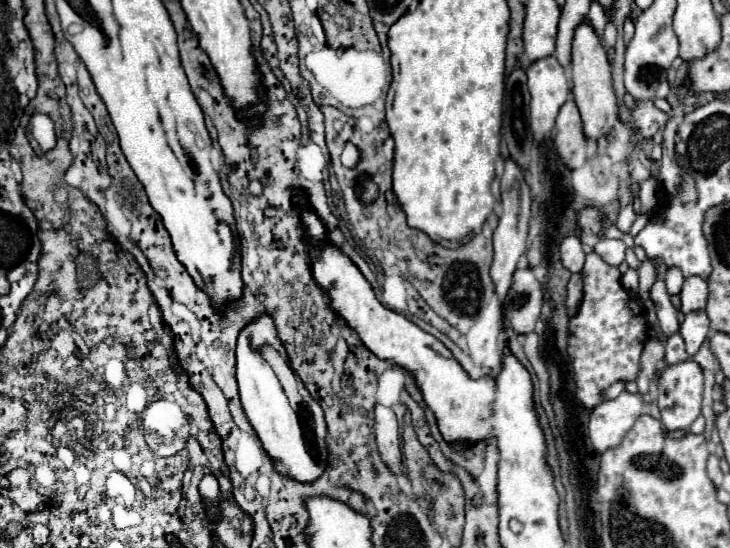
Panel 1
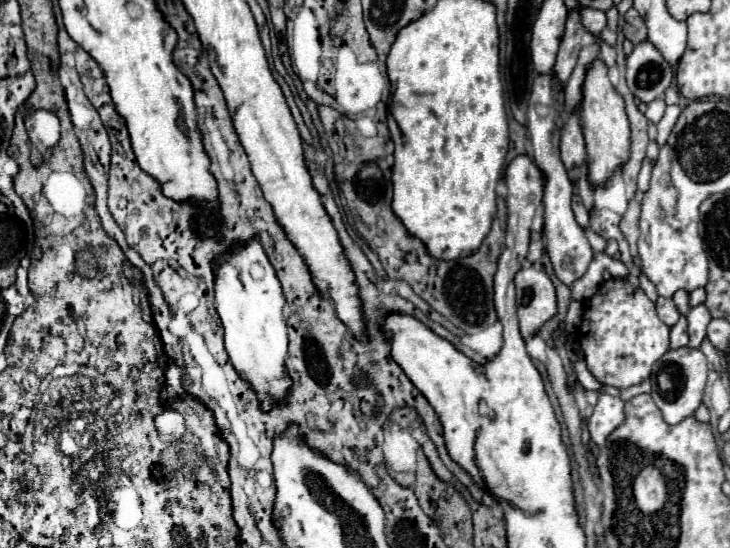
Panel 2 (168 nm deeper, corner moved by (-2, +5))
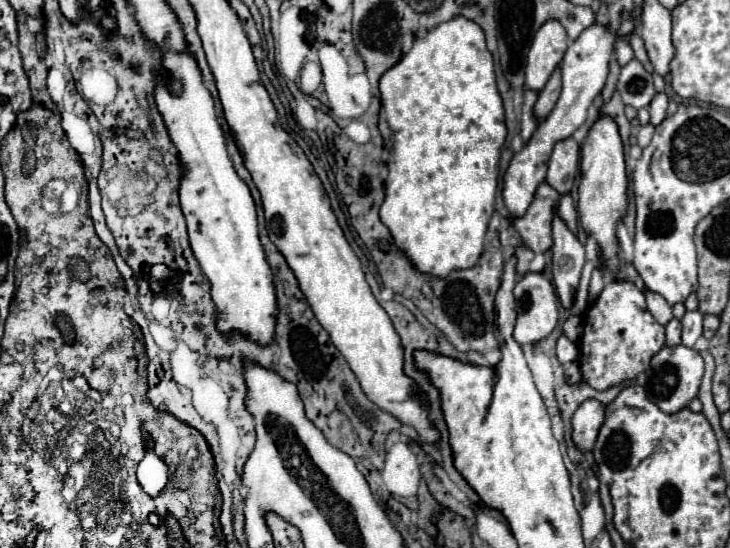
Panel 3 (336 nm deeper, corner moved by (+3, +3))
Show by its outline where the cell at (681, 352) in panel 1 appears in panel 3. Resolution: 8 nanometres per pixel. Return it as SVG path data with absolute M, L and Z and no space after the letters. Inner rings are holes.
M671 320L667 326L665 326L665 330L667 330L667 344L669 346L679 346L681 344L681 322L679 320Z

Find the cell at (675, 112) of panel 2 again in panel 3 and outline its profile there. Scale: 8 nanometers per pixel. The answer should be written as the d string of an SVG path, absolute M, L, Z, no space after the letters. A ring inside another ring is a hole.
M657 94L649 106L649 112L651 112L651 124L659 126L667 118L667 96Z

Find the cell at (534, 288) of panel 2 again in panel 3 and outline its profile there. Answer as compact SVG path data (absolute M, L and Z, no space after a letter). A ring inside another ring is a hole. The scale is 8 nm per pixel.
M527 272L517 284L515 284L515 312L517 312L517 322L515 322L515 340L523 344L535 344L549 336L553 328L557 326L557 294L553 284L537 272Z

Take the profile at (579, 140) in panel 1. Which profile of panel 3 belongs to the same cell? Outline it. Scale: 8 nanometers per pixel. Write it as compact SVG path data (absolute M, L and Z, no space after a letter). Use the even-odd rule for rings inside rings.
M573 138L557 142L549 158L547 184L553 186L559 194L569 194L577 168L579 168L579 144Z

